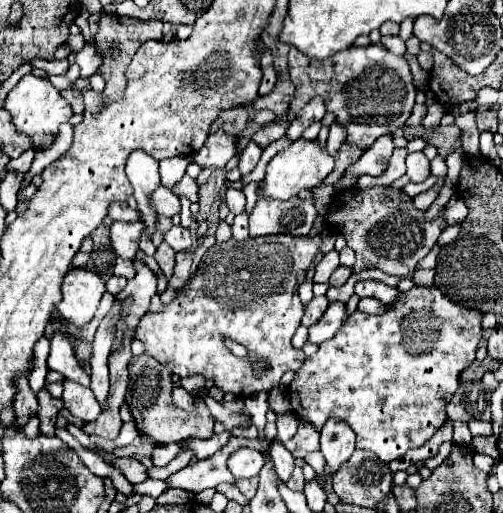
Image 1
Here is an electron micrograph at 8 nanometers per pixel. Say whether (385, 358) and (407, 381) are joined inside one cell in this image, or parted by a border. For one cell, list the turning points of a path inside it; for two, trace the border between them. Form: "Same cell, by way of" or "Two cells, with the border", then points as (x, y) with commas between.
Same cell, by way of (393, 373)

